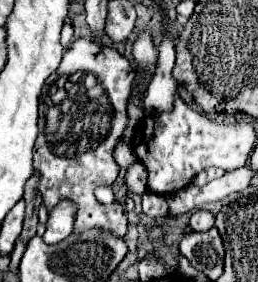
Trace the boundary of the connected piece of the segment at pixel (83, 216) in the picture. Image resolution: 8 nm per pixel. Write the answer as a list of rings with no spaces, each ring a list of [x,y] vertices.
[[[79,38],[65,50],[59,68],[43,86],[39,98],[39,138],[33,148],[33,168],[39,172],[37,188],[47,210],[63,198],[77,202],[75,232],[99,226],[117,232],[117,236],[127,234],[127,216],[121,204],[103,206],[93,190],[101,184],[111,186],[119,174],[111,152],[125,128],[131,84],[133,68],[127,58],[113,48],[97,48],[93,40]]]

